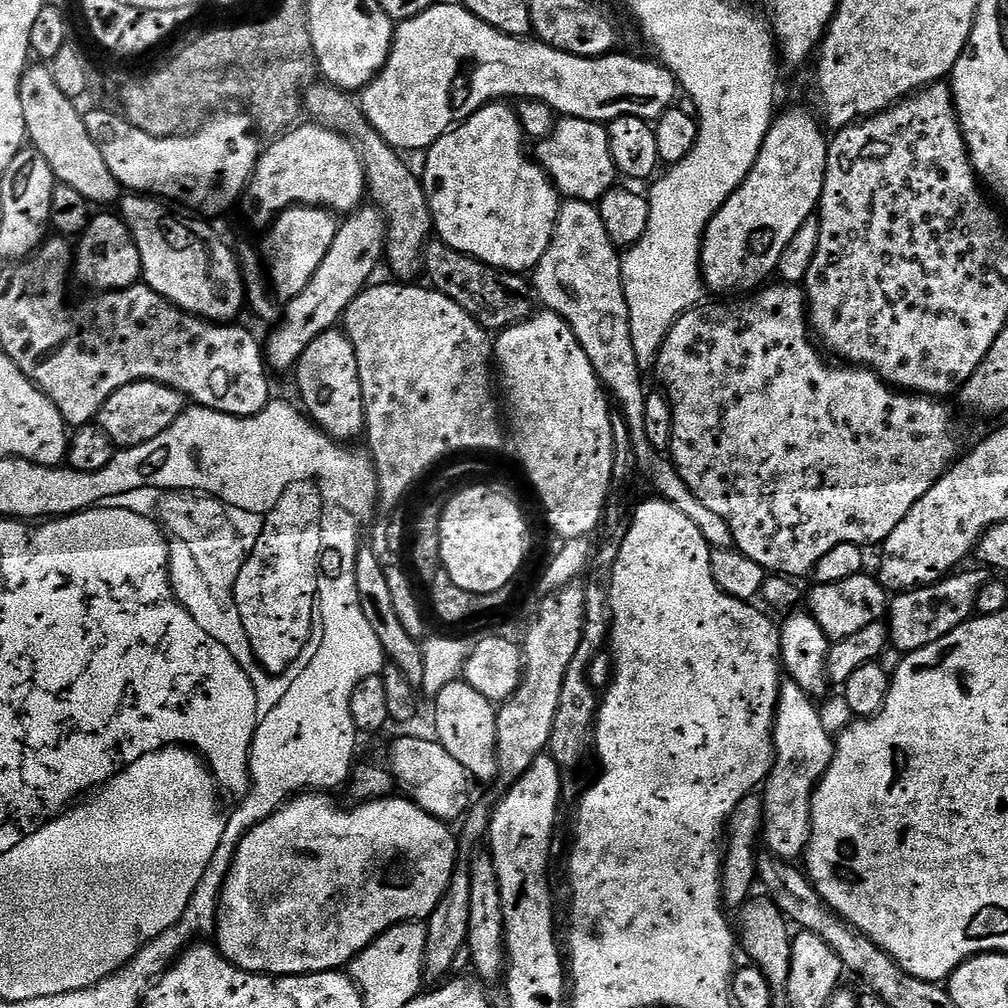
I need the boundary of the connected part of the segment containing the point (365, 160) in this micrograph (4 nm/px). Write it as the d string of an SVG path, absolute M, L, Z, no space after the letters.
M313 82L302 93L302 108L307 115L308 112L312 115L309 117L315 123L343 133L355 148L360 149L367 191L371 199L372 196L376 199L373 200L375 207L384 213L386 264L392 267L392 272L396 275L393 277L404 282L415 281L416 275L421 275L424 250L434 232L430 206L424 193L424 181L418 175L417 169L415 172L404 161L407 159L397 149L389 146L382 138L382 134L378 134L378 130L374 130L353 93L336 88L327 82Z

